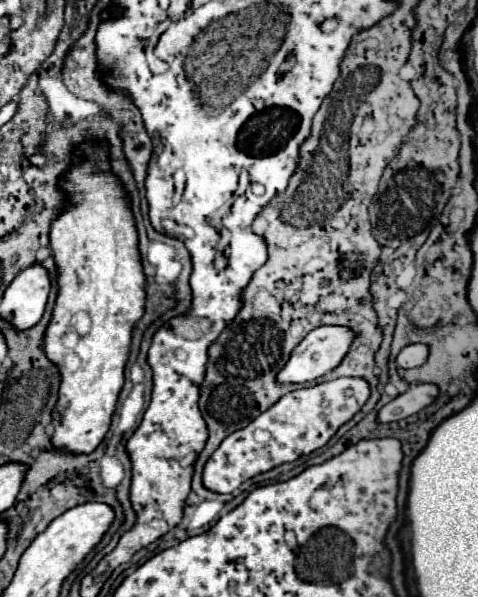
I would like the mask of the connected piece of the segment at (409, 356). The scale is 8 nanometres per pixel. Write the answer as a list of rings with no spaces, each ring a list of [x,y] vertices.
[[[409,344],[397,354],[395,362],[399,368],[417,368],[425,362],[425,358],[427,358],[425,344]]]

